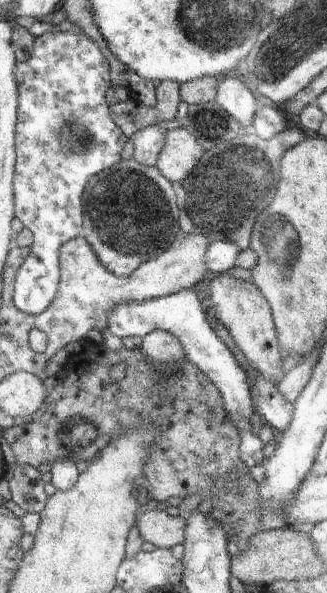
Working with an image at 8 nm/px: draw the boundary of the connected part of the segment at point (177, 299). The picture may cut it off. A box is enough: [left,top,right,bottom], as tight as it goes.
[107,290,264,468]

